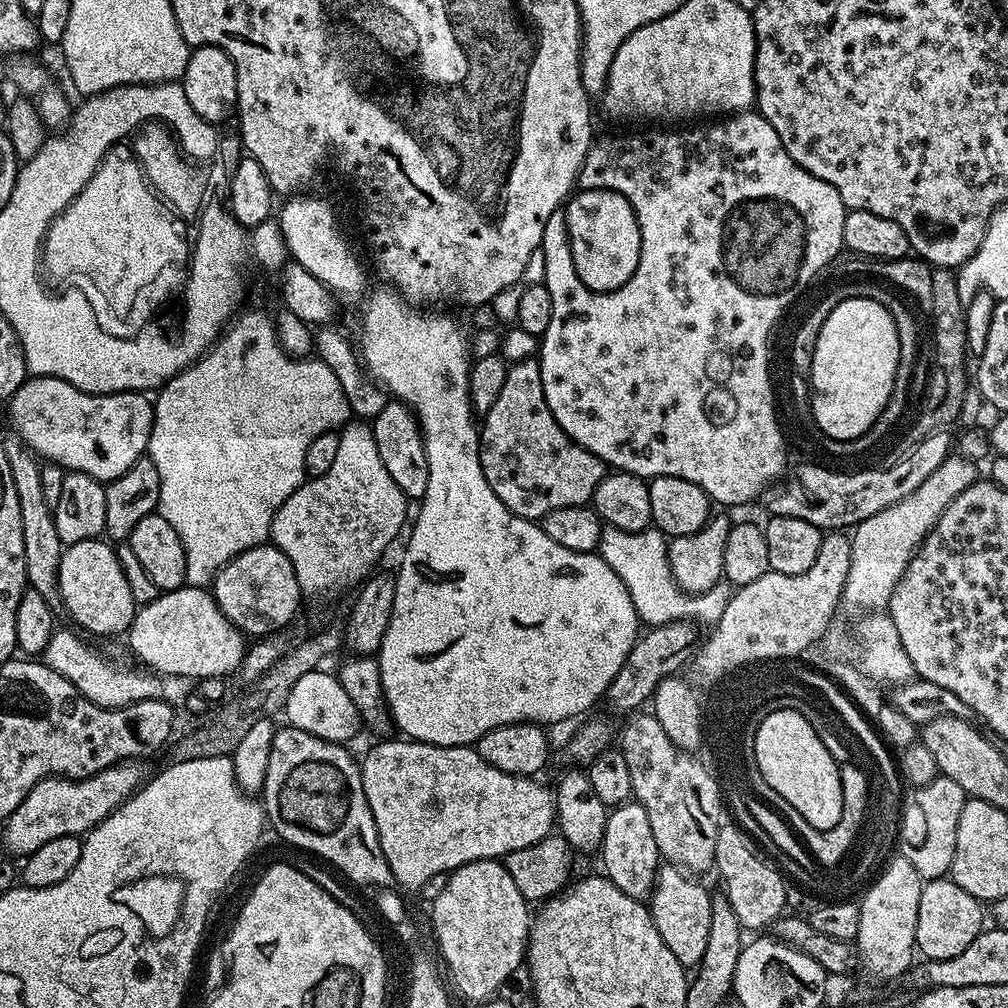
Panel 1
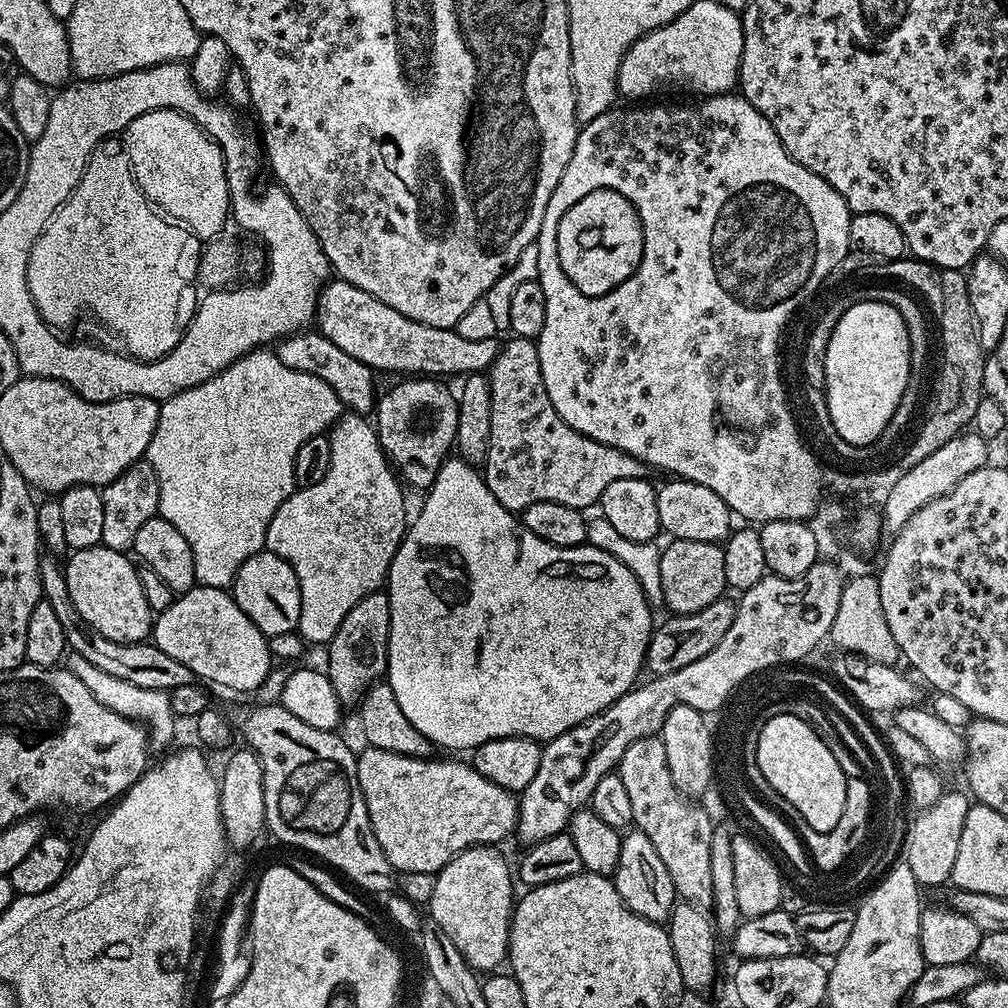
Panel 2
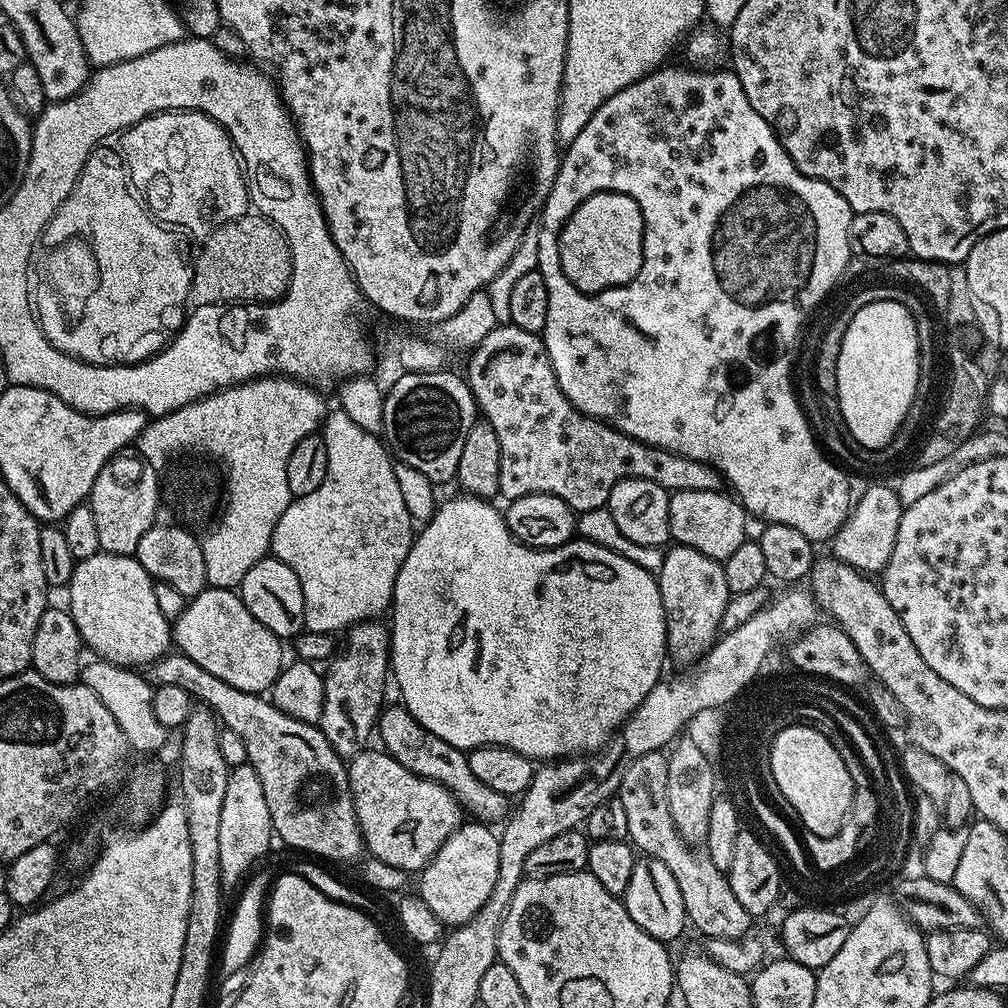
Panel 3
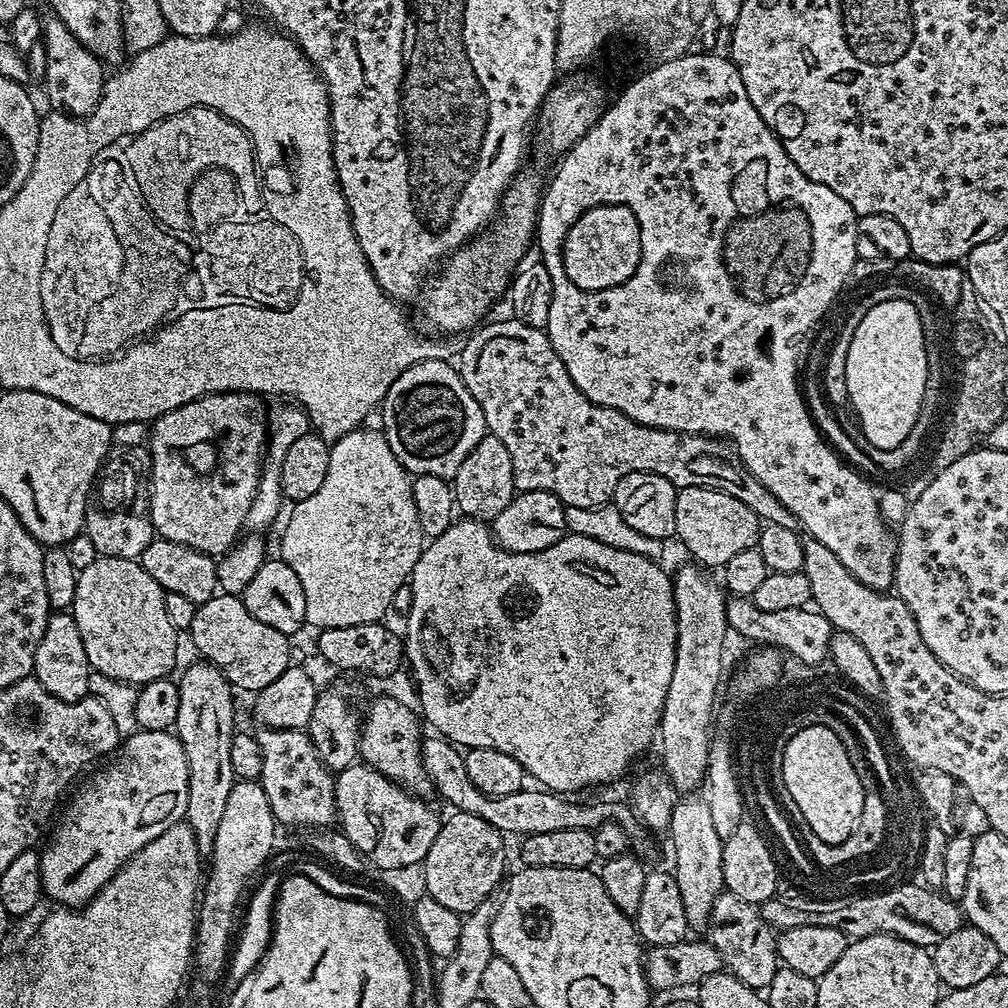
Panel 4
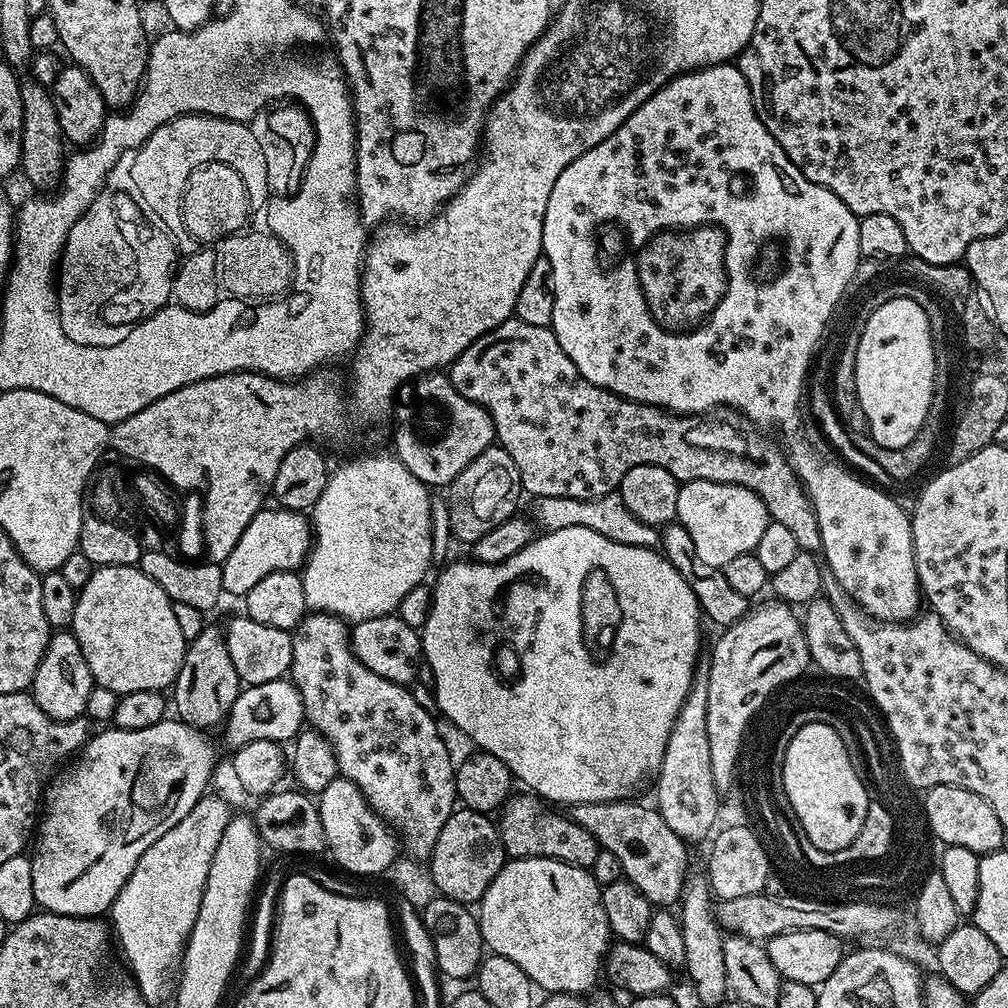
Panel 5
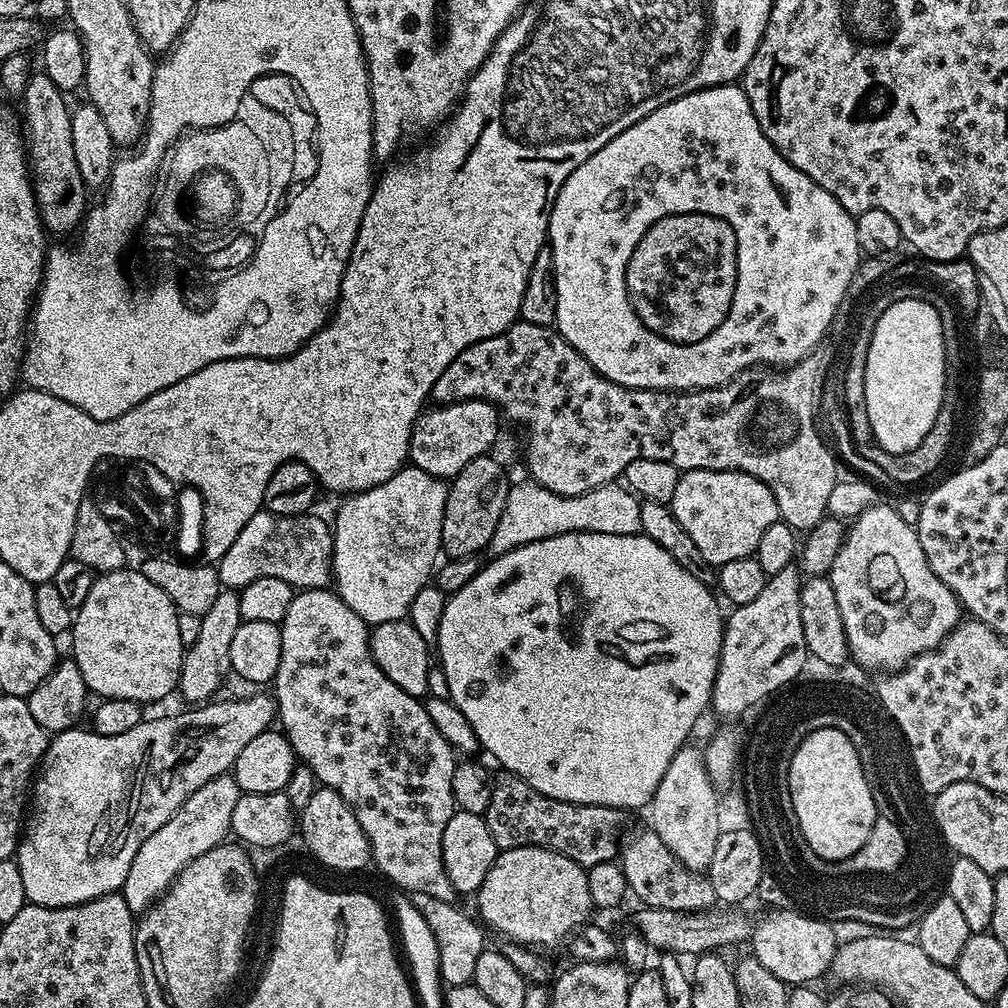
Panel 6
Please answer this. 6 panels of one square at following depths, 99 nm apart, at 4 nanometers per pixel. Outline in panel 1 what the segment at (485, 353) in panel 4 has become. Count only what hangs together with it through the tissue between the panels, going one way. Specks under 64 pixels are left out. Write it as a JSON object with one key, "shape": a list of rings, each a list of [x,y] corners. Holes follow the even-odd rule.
{"shape":[[[539,359],[509,367],[498,402],[482,417],[479,430],[480,465],[490,490],[498,494],[506,510],[527,520],[539,522],[550,510],[587,505],[606,475],[606,465],[574,443],[550,414],[550,406],[544,401]]]}

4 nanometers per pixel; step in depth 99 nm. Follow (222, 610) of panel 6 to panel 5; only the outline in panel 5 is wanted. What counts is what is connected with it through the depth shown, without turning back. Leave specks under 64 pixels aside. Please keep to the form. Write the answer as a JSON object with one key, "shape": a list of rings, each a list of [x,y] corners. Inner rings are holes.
{"shape":[[[206,626],[198,638],[187,641],[184,649],[184,661],[178,670],[178,678],[170,689],[170,700],[176,703],[175,715],[186,724],[195,728],[209,730],[223,725],[228,719],[230,706],[238,698],[242,683],[238,671],[231,662],[230,650],[227,649],[227,638],[223,627]]]}

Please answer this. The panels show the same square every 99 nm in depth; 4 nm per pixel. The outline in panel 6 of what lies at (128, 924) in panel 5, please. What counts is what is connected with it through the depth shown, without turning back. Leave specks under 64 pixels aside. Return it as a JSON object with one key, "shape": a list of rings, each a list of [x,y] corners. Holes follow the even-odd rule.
{"shape":[[[232,774],[215,776],[206,782],[206,786],[194,790],[194,794],[182,802],[180,809],[162,826],[158,826],[158,830],[154,830],[146,842],[142,842],[138,854],[134,854],[134,862],[130,862],[130,874],[126,874],[122,889],[123,898],[133,914],[147,913],[164,895],[164,891],[172,887],[176,876],[187,864],[206,854],[206,850],[225,843],[232,830],[230,818],[234,815],[234,805],[241,795]]]}

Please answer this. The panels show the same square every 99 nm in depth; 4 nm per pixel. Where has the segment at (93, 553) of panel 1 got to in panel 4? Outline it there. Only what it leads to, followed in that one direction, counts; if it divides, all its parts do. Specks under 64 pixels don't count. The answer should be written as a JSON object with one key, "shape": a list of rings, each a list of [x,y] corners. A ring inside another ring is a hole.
{"shape":[[[97,556],[86,570],[78,573],[70,611],[78,622],[78,634],[82,634],[82,646],[86,646],[86,658],[93,672],[101,672],[106,674],[106,678],[133,686],[143,686],[169,675],[168,671],[176,664],[178,633],[174,626],[170,626],[164,593],[164,589],[150,578],[150,574],[146,574],[146,570],[142,570],[137,561],[126,558]]]}

